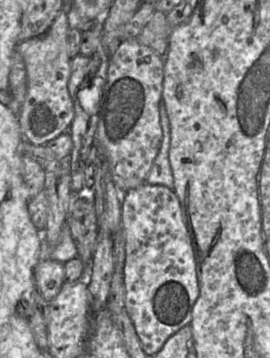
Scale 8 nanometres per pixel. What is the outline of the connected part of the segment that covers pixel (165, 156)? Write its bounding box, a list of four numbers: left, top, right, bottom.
[145,101,174,189]

